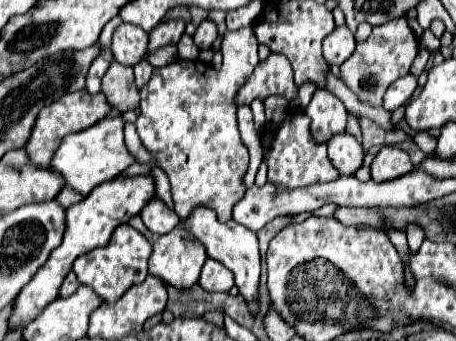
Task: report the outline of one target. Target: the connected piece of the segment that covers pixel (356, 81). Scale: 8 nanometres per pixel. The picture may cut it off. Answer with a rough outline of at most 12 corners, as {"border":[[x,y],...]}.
{"border":[[405,18],[373,26],[341,64],[369,104],[409,68],[419,40]]}

